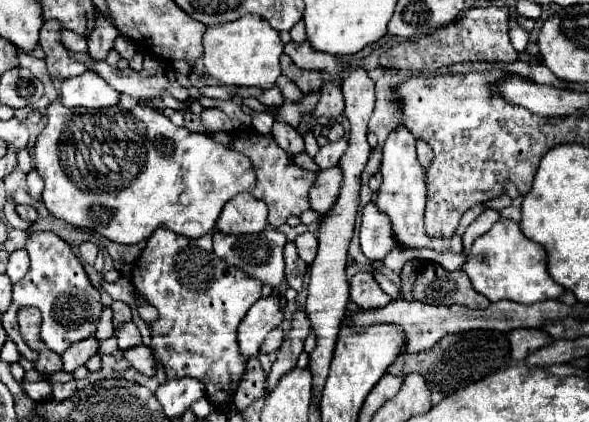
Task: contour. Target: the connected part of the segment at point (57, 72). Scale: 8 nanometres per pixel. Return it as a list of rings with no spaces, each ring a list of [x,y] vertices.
[[[46,21],[42,31],[40,31],[40,45],[46,53],[46,65],[48,65],[48,73],[52,77],[58,79],[66,79],[66,77],[76,77],[80,73],[84,73],[88,67],[82,61],[72,59],[70,51],[64,47],[62,39],[60,39],[60,31],[62,31],[62,23]]]

